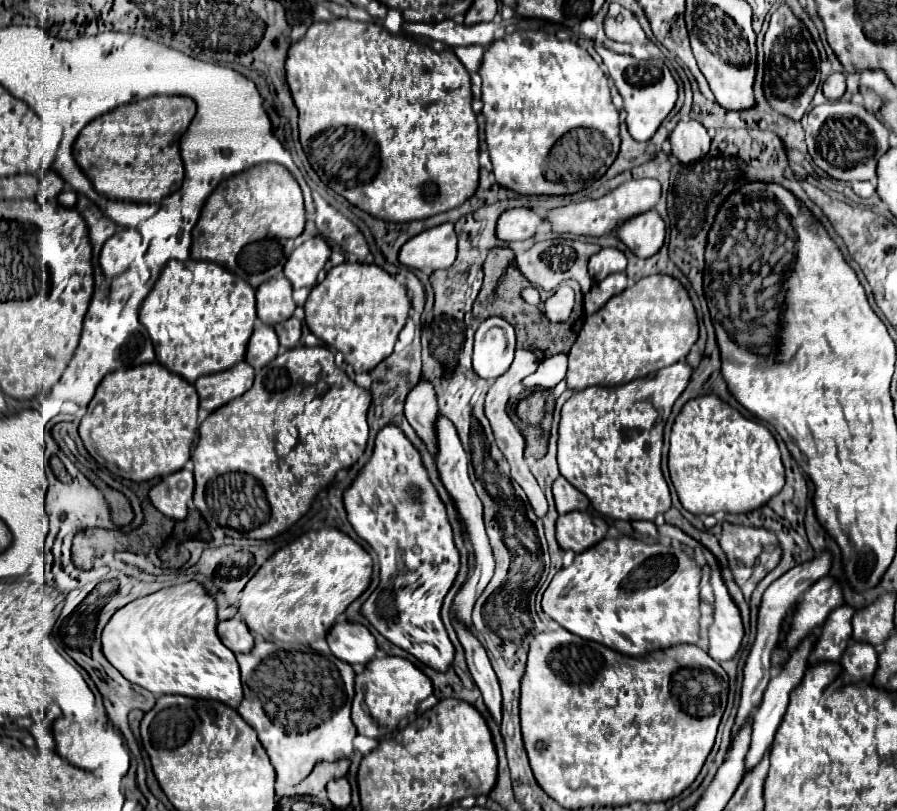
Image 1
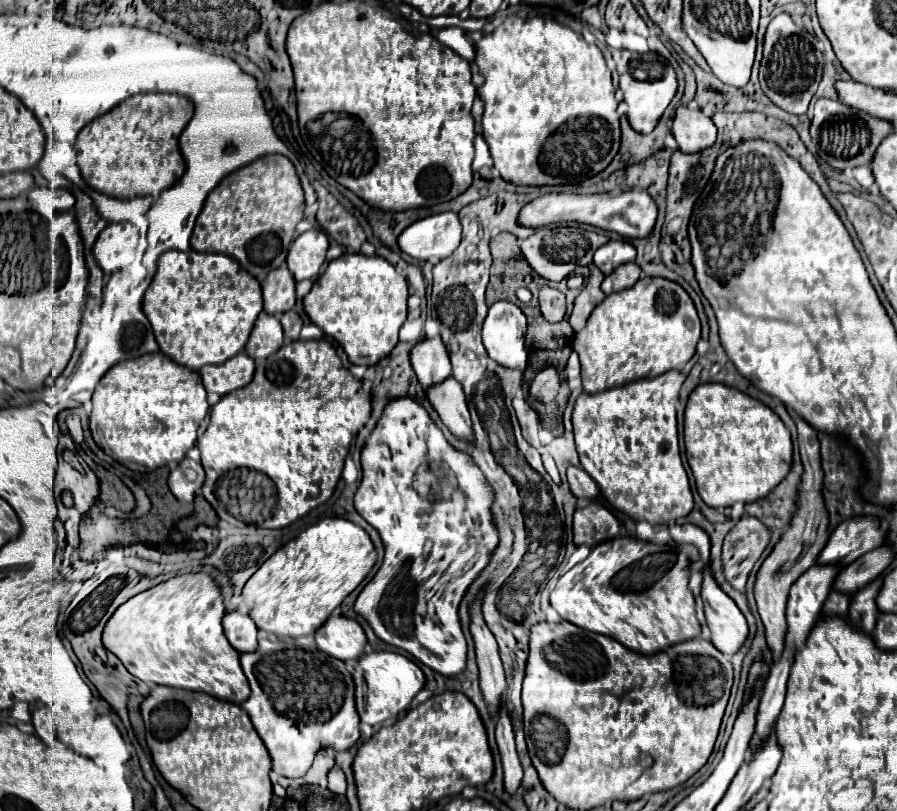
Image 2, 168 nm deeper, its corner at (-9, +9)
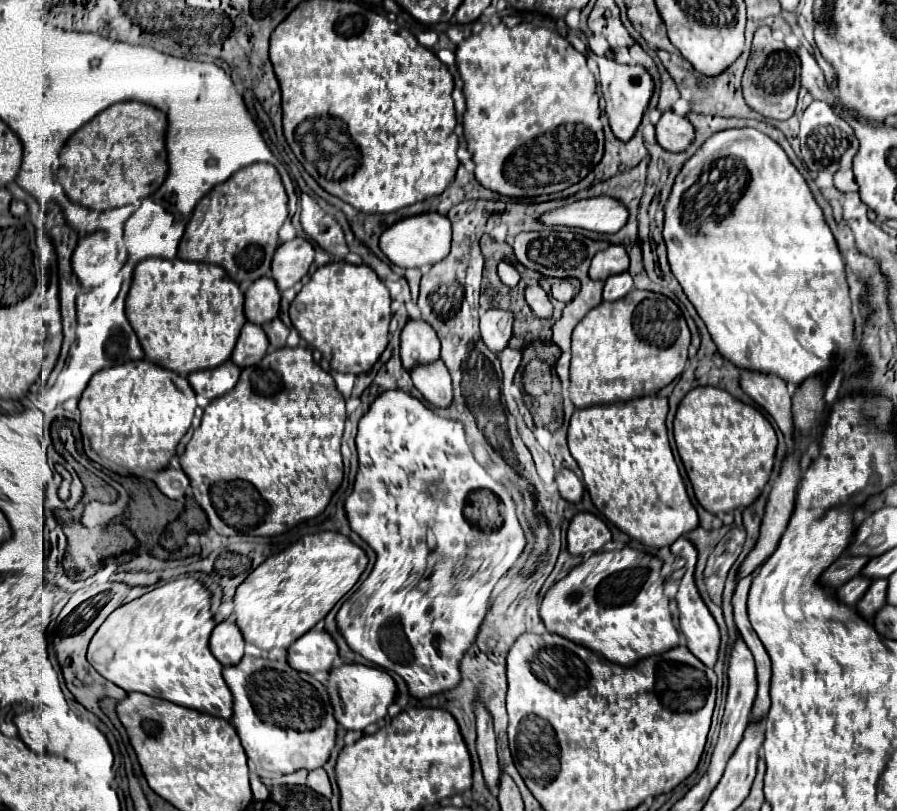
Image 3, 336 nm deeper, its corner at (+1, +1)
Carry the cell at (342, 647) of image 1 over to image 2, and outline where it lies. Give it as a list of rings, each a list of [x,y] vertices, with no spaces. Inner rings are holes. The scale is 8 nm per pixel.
[[[334,613],[326,619],[326,623],[316,631],[316,649],[328,653],[328,657],[336,657],[346,665],[349,672],[353,672],[364,647],[366,635],[362,627],[340,613]]]

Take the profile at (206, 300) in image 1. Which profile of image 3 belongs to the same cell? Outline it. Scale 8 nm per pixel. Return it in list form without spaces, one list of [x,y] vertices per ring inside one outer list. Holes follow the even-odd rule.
[[[144,259],[134,269],[126,317],[140,339],[146,359],[186,377],[192,371],[218,367],[230,357],[246,323],[244,293],[218,265]]]

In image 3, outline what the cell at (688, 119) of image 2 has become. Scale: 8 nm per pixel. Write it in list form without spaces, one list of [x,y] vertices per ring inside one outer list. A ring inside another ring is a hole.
[[[666,111],[656,125],[656,137],[666,151],[684,153],[694,143],[694,125],[686,117]]]

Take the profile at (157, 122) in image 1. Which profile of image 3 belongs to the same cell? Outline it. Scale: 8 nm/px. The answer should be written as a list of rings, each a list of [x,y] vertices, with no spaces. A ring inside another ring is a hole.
[[[128,101],[104,109],[78,129],[60,153],[58,181],[70,201],[94,211],[108,211],[140,203],[158,191],[168,177],[166,119],[168,117],[152,105]]]

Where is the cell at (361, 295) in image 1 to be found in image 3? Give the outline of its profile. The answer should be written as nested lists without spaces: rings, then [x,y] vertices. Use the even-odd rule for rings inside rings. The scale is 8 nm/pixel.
[[[332,261],[310,277],[290,305],[290,319],[300,337],[328,357],[338,373],[366,373],[388,345],[388,325],[392,317],[392,297],[386,285],[368,265]],[[356,335],[356,341],[350,341]],[[350,345],[354,349],[352,357]]]

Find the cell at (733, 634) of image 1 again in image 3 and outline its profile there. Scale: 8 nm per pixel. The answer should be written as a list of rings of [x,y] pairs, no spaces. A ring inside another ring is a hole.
[[[694,571],[684,575],[676,601],[680,609],[680,627],[688,637],[690,651],[704,665],[713,668],[720,649],[720,627],[694,585]]]

